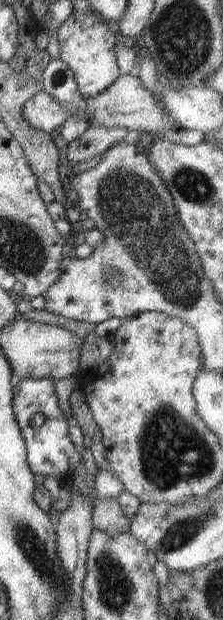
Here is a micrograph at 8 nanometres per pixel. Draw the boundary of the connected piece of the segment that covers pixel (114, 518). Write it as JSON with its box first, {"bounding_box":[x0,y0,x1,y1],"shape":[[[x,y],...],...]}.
{"bounding_box":[92,497,130,536],"shape":[[[97,497],[92,509],[93,529],[117,536],[129,532],[130,519],[123,512],[117,498]]]}

